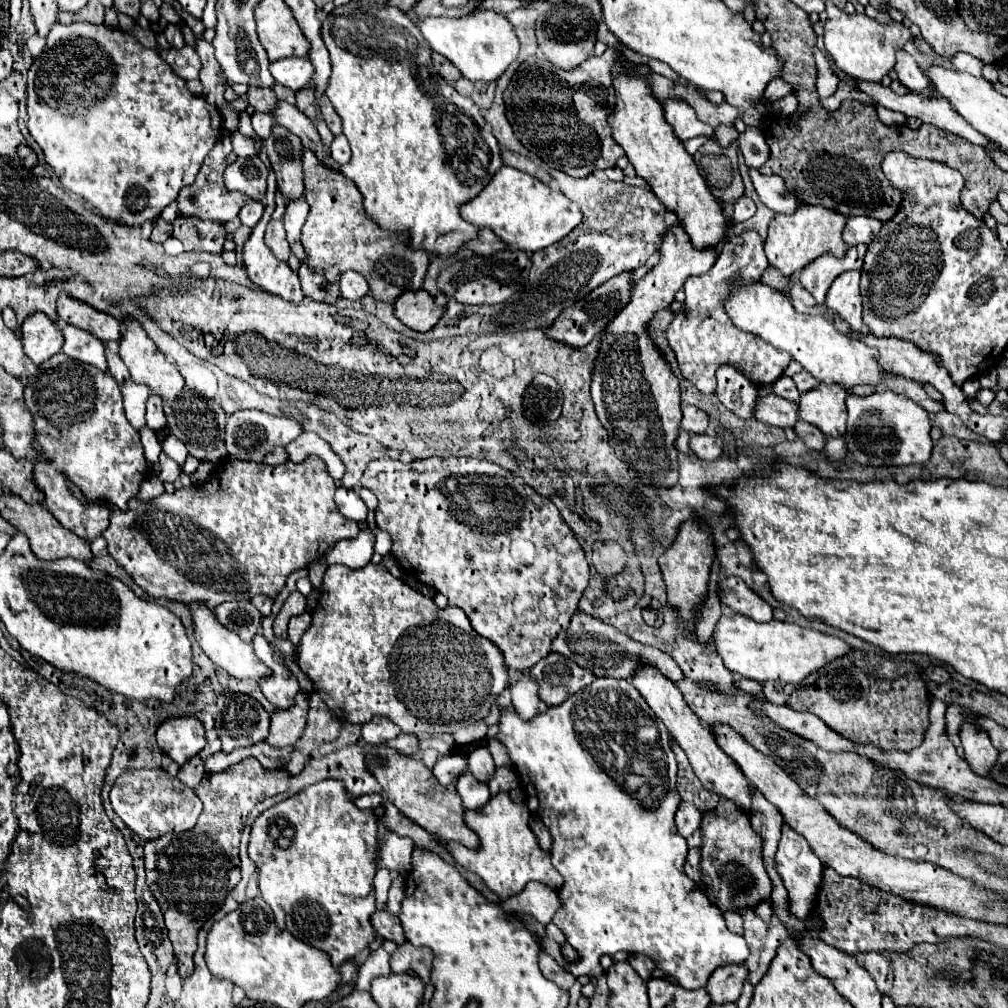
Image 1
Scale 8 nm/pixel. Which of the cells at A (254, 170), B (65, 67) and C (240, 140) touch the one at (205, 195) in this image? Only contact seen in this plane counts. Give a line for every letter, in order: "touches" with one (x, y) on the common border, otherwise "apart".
A: touches (230, 189)
B: touches (200, 165)
C: touches (231, 142)

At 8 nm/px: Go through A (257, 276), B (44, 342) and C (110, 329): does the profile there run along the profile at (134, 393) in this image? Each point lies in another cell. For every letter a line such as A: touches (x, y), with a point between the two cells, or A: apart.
A: apart
B: apart
C: apart

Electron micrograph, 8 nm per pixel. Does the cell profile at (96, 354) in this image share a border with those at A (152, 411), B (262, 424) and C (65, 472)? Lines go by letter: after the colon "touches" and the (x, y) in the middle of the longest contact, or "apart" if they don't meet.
A: apart
B: apart
C: touches (83, 362)

